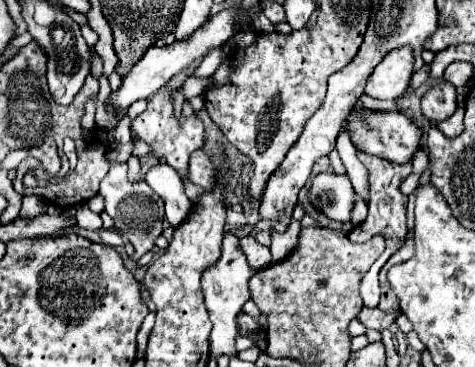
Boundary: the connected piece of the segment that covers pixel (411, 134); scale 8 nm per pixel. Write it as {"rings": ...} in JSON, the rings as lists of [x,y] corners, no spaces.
{"rings":[[[365,109],[363,113],[355,113],[351,117],[349,133],[357,149],[365,149],[365,153],[373,153],[375,157],[381,157],[397,165],[413,161],[415,153],[421,149],[421,129],[403,113],[383,113],[383,111],[369,113]]]}

